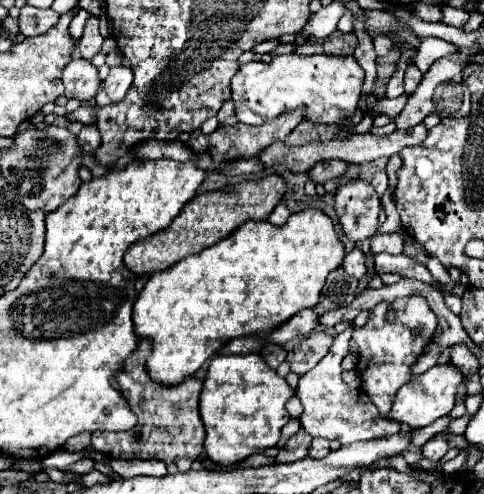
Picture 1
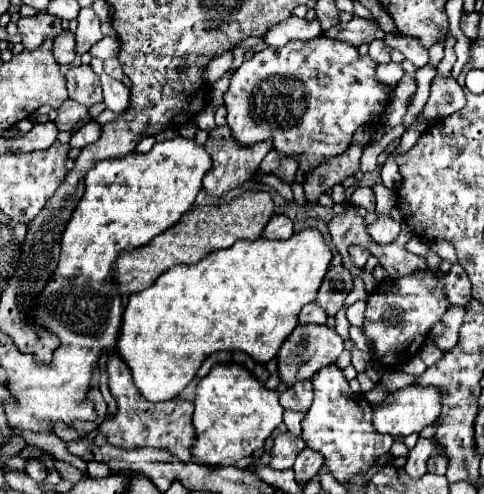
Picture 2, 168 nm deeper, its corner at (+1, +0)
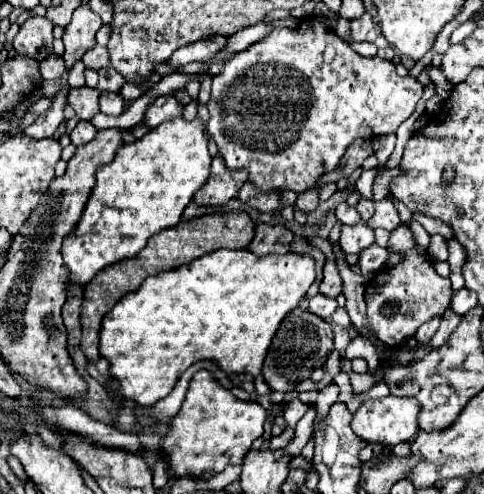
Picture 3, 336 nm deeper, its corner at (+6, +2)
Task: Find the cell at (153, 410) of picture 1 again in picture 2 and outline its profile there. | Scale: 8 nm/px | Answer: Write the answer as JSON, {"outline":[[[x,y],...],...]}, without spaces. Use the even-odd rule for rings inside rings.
{"outline":[[[111,354],[107,362],[107,374],[109,374],[109,390],[111,396],[117,400],[117,414],[113,420],[103,422],[99,426],[99,432],[107,436],[109,444],[121,446],[121,448],[165,448],[179,460],[189,460],[191,458],[191,444],[193,444],[193,424],[191,424],[191,414],[193,414],[193,404],[185,400],[167,400],[167,402],[147,402],[135,388],[131,372],[127,364],[117,356]]]}

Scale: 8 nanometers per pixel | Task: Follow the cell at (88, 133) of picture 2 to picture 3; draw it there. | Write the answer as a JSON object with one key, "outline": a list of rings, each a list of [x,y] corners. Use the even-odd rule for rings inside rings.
{"outline":[[[78,122],[78,126],[70,132],[70,140],[74,146],[82,146],[88,144],[94,136],[96,136],[96,128],[90,122]]]}

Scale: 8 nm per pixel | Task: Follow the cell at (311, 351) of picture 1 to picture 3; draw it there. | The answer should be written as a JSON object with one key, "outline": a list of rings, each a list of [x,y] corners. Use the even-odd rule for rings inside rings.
{"outline":[[[296,308],[286,316],[286,320],[282,320],[282,326],[278,328],[278,334],[274,336],[274,342],[270,344],[270,350],[262,368],[264,380],[268,382],[272,390],[290,392],[294,390],[296,382],[310,378],[310,372],[314,368],[324,366],[332,350],[334,350],[332,326],[326,320],[310,314],[308,310]]]}

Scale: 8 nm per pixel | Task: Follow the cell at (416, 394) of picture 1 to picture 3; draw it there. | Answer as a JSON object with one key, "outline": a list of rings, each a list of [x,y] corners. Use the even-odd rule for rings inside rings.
{"outline":[[[386,396],[378,400],[366,400],[352,420],[352,430],[366,442],[382,442],[384,446],[396,446],[400,442],[408,442],[418,434],[418,414],[420,414],[420,402],[416,398],[398,398],[398,396]]]}

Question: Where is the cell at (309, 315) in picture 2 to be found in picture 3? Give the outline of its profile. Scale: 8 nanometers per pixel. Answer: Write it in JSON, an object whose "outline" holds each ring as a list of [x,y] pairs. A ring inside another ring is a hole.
{"outline":[[[316,294],[314,298],[310,298],[308,300],[308,306],[306,306],[312,314],[316,314],[318,318],[328,318],[336,308],[338,308],[338,304],[336,304],[336,300],[332,300],[332,298],[326,298],[326,296],[322,296],[322,294]]]}

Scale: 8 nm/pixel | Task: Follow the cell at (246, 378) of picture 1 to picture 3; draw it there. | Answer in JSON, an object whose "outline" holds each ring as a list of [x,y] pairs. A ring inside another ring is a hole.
{"outline":[[[198,370],[190,382],[186,400],[180,412],[172,420],[172,428],[160,442],[162,452],[170,458],[170,476],[198,476],[202,472],[222,472],[226,464],[242,464],[242,458],[250,450],[252,442],[264,434],[266,410],[254,400],[238,400],[228,388],[224,388],[208,370]]]}

